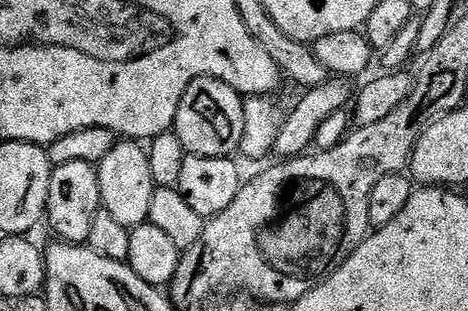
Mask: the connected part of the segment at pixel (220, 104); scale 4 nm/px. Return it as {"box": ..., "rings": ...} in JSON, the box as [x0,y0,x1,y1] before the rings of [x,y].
{"box":[172,78,245,158],"rings":[[[195,78],[194,83],[184,92],[172,130],[173,133],[177,134],[180,144],[184,144],[187,155],[228,158],[241,147],[242,137],[245,134],[245,124],[243,95],[238,94],[231,86],[215,78]]]}

